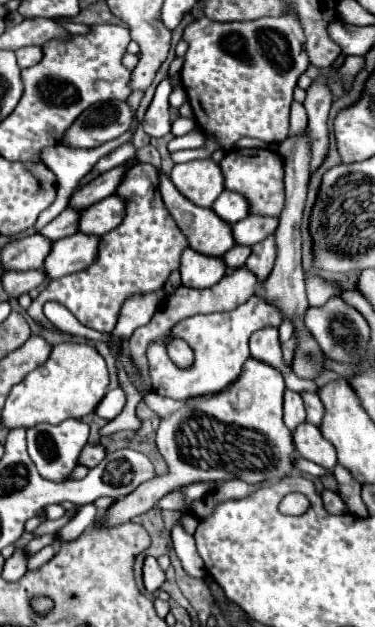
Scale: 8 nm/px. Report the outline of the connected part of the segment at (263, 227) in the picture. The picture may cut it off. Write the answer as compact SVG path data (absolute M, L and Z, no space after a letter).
M249 214L245 220L233 224L233 236L237 244L253 246L267 236L271 236L277 230L279 218L275 216L259 216L259 214Z

